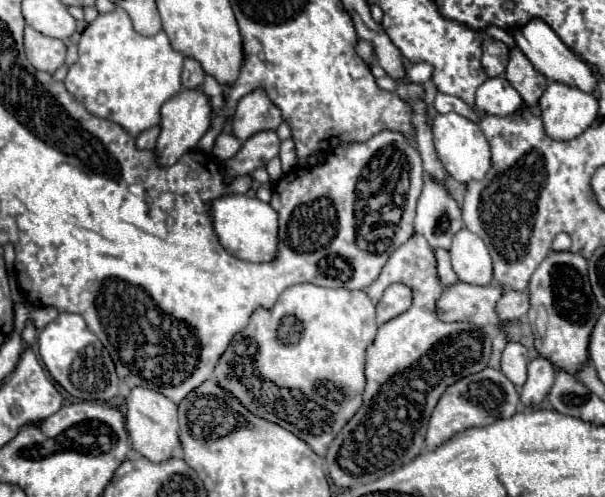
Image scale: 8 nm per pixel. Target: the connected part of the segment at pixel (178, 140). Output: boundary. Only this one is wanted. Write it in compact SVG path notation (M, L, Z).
M201 89L181 91L173 99L169 99L161 107L161 133L159 133L159 139L155 145L157 165L167 167L167 165L177 163L183 153L187 153L189 149L193 149L199 143L199 139L207 133L209 125L211 125L211 107L209 107L207 97L201 93Z

